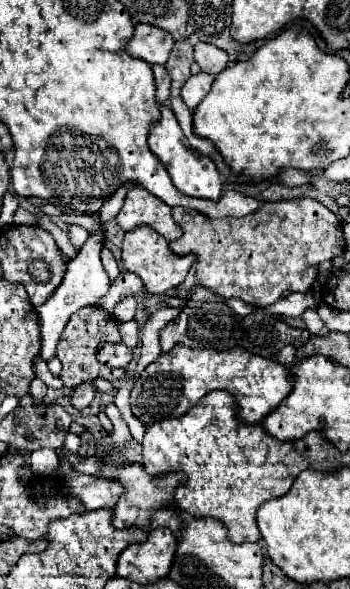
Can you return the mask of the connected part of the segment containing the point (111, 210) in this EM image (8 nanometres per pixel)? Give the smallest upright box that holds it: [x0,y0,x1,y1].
[100,185,132,225]

